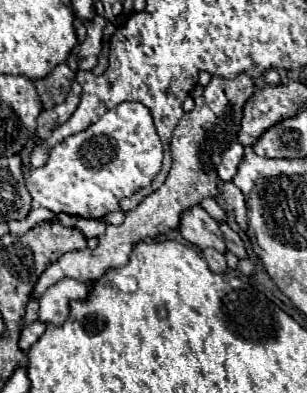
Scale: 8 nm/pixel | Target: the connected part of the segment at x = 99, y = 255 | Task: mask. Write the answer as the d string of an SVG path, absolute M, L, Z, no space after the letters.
M238 74L234 80L226 80L220 76L212 76L210 84L204 88L204 94L198 96L194 102L194 110L184 114L184 118L174 128L174 136L170 142L172 152L172 168L162 184L160 190L148 194L142 204L138 204L134 210L126 214L126 220L120 226L108 226L106 234L100 238L100 244L96 250L80 250L80 252L68 252L56 262L52 262L42 278L34 286L34 296L42 296L46 288L56 284L62 278L74 278L74 280L98 280L106 270L120 268L128 262L132 248L148 238L158 238L162 234L168 234L170 230L178 230L180 216L188 212L194 206L200 206L204 198L216 198L218 196L218 162L222 162L222 154L226 152L226 146L234 144L240 130L242 110L244 104L254 94L254 82L246 74Z

